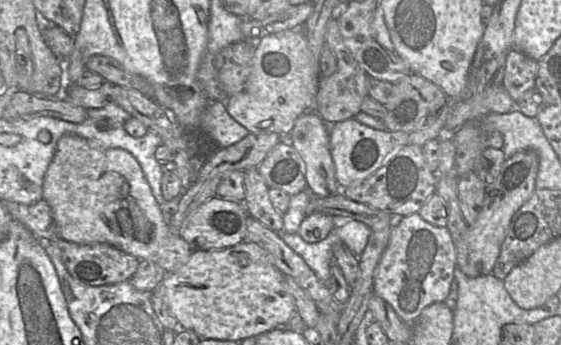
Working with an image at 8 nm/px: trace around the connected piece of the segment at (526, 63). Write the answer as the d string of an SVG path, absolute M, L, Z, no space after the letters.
M516 48L506 54L504 77L501 85L517 101L523 93L535 89L538 60L532 59Z

